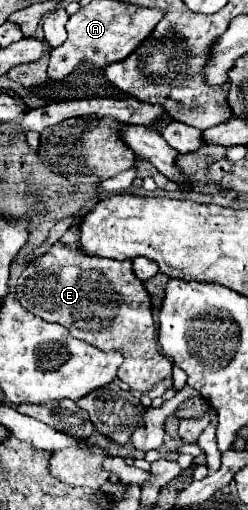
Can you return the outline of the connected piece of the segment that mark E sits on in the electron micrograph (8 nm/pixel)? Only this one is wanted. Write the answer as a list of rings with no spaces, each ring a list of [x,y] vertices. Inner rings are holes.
[[[57,241],[45,255],[37,257],[17,279],[17,301],[37,317],[67,327],[73,337],[87,341],[103,351],[117,349],[125,361],[119,379],[141,393],[151,391],[159,381],[169,379],[173,363],[161,355],[157,343],[157,323],[153,319],[151,295],[141,279],[135,277],[131,261],[115,261],[83,255],[79,245]]]

